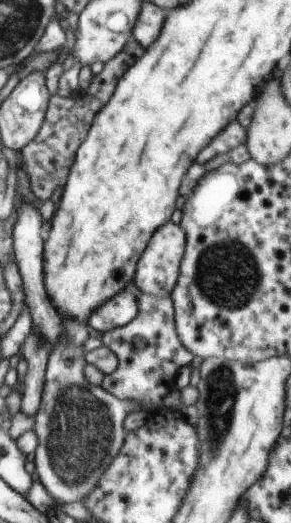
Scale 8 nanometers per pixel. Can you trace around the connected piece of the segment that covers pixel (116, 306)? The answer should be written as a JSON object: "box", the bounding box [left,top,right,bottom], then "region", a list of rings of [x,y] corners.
{"box":[88,292,138,333],"region":[[[130,292],[117,293],[109,305],[101,305],[88,320],[89,327],[99,333],[110,332],[117,327],[123,327],[137,317],[138,299]]]}

